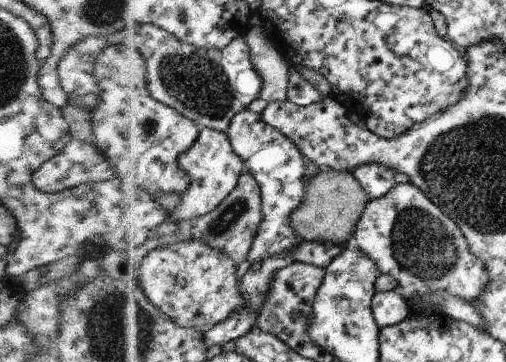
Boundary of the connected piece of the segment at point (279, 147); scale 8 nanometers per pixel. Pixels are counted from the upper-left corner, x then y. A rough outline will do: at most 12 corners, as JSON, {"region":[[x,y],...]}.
{"region":[[264,114],[228,132],[260,182],[265,218],[254,264],[302,241],[293,215],[308,194],[305,155]]}

